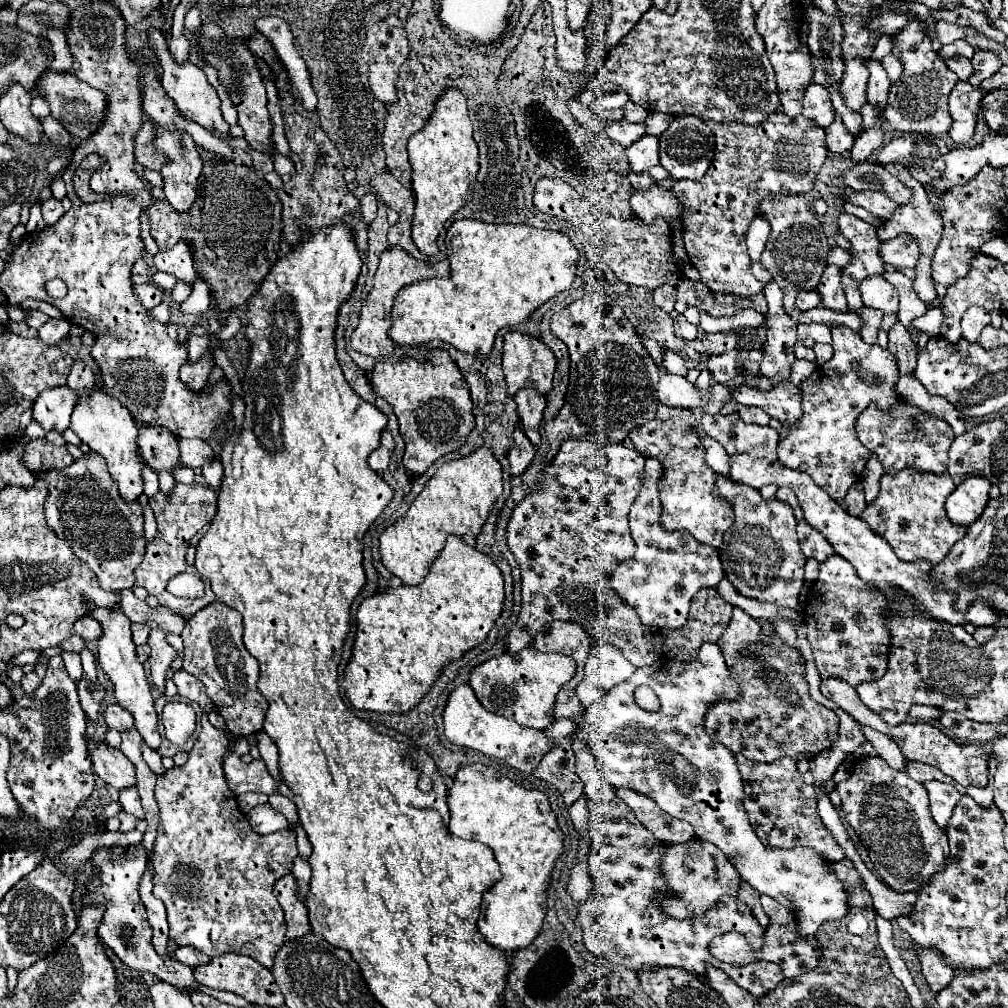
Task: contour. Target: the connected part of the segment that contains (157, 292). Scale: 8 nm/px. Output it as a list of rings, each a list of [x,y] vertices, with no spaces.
[[[135,284],[135,296],[139,298],[139,302],[143,304],[143,308],[153,308],[163,300],[163,290],[157,288],[155,284]]]

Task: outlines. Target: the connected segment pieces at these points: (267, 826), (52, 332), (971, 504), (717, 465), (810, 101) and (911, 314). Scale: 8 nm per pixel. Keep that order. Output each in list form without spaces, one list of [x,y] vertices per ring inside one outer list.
[[[269,802],[261,804],[261,806],[255,806],[247,814],[247,820],[249,820],[251,828],[259,834],[273,834],[273,832],[285,830],[289,826],[287,818],[281,812],[277,812]]]
[[[51,318],[49,322],[45,322],[39,328],[39,338],[51,346],[57,346],[61,342],[61,338],[65,336],[63,332],[67,332],[67,322],[65,320],[55,320]]]
[[[969,476],[963,480],[947,498],[945,510],[953,524],[971,526],[983,512],[983,508],[989,502],[989,488],[991,480],[985,480],[983,476]]]
[[[701,436],[701,444],[707,452],[707,464],[717,472],[727,476],[727,452],[723,452],[723,448],[719,444],[715,444],[715,440],[711,436]]]
[[[811,84],[805,92],[805,102],[803,102],[803,116],[813,120],[817,126],[827,128],[833,120],[831,116],[831,94],[825,86],[821,84]]]
[[[897,270],[883,272],[883,278],[897,288],[897,292],[899,292],[897,318],[905,328],[909,328],[915,318],[919,318],[919,316],[923,316],[927,312],[927,304],[917,298],[917,294],[913,290],[913,282],[903,272],[897,272]]]

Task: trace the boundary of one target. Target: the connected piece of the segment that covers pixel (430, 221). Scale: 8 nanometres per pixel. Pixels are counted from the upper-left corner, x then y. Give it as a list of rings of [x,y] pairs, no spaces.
[[[449,88],[439,96],[439,100],[435,102],[435,110],[431,112],[431,118],[427,118],[425,126],[411,136],[407,150],[409,150],[411,168],[413,168],[411,188],[415,194],[411,238],[425,256],[433,256],[437,254],[435,240],[443,224],[461,206],[467,204],[469,186],[475,182],[475,176],[479,170],[477,144],[473,140],[473,128],[467,116],[465,96],[459,90]]]

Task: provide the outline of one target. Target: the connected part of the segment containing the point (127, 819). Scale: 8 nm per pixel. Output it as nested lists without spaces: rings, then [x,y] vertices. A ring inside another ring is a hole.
[[[121,810],[121,812],[117,814],[117,818],[121,820],[121,828],[119,828],[119,832],[135,830],[135,828],[137,828],[137,824],[139,824],[139,818],[135,818],[133,814],[129,814],[129,812],[125,812],[125,810]]]

